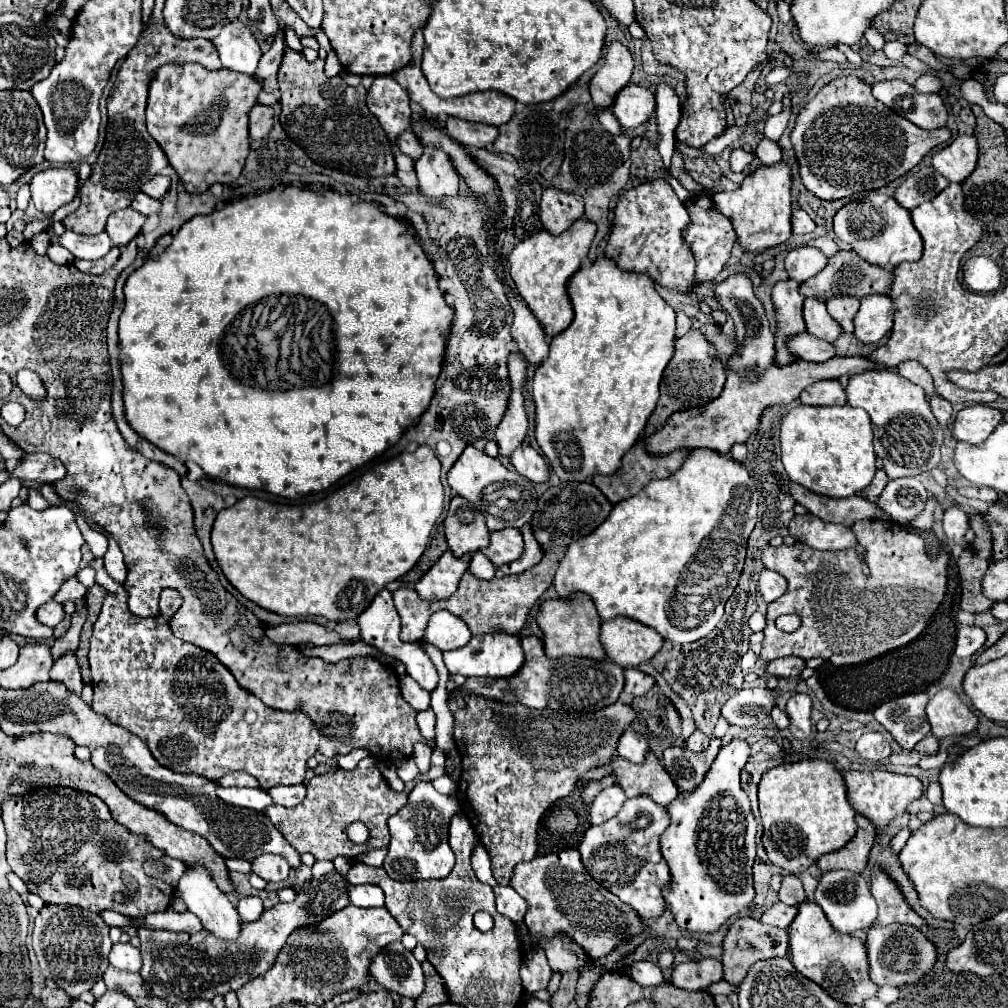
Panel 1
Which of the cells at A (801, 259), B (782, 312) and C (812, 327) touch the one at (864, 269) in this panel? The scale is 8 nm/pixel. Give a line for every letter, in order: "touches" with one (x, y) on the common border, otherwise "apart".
A: touches (817, 273)
B: touches (799, 292)
C: touches (816, 298)

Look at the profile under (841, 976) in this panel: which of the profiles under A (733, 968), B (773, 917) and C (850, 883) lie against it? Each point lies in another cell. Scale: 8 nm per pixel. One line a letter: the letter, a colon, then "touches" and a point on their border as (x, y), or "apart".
A: touches (788, 941)
B: touches (794, 918)
C: touches (829, 921)

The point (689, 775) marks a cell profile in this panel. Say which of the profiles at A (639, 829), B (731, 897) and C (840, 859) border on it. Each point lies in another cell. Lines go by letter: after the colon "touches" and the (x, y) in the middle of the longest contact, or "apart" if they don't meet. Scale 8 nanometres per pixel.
A: apart
B: touches (706, 773)
C: apart

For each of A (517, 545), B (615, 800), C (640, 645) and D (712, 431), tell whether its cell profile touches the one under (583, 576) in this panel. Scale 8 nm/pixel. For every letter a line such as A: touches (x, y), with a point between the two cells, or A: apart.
A: apart
B: apart
C: touches (639, 622)
D: touches (710, 448)

